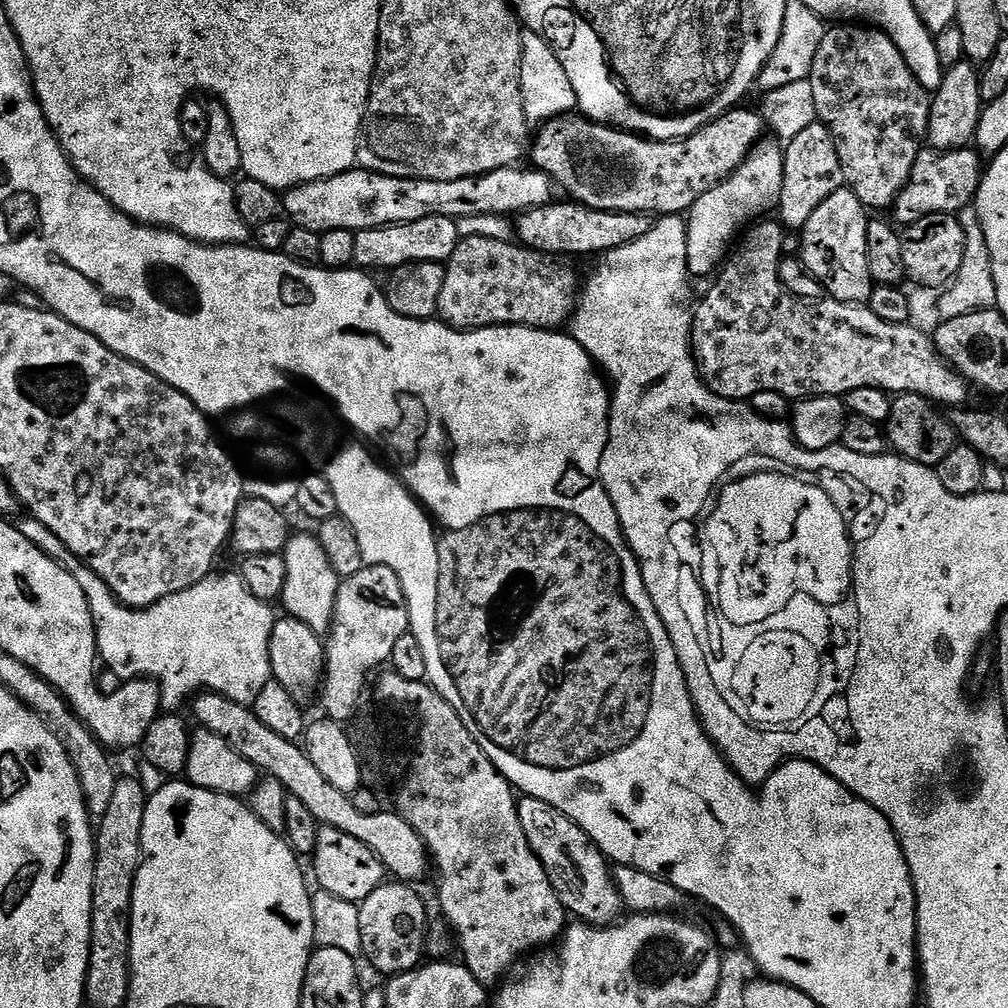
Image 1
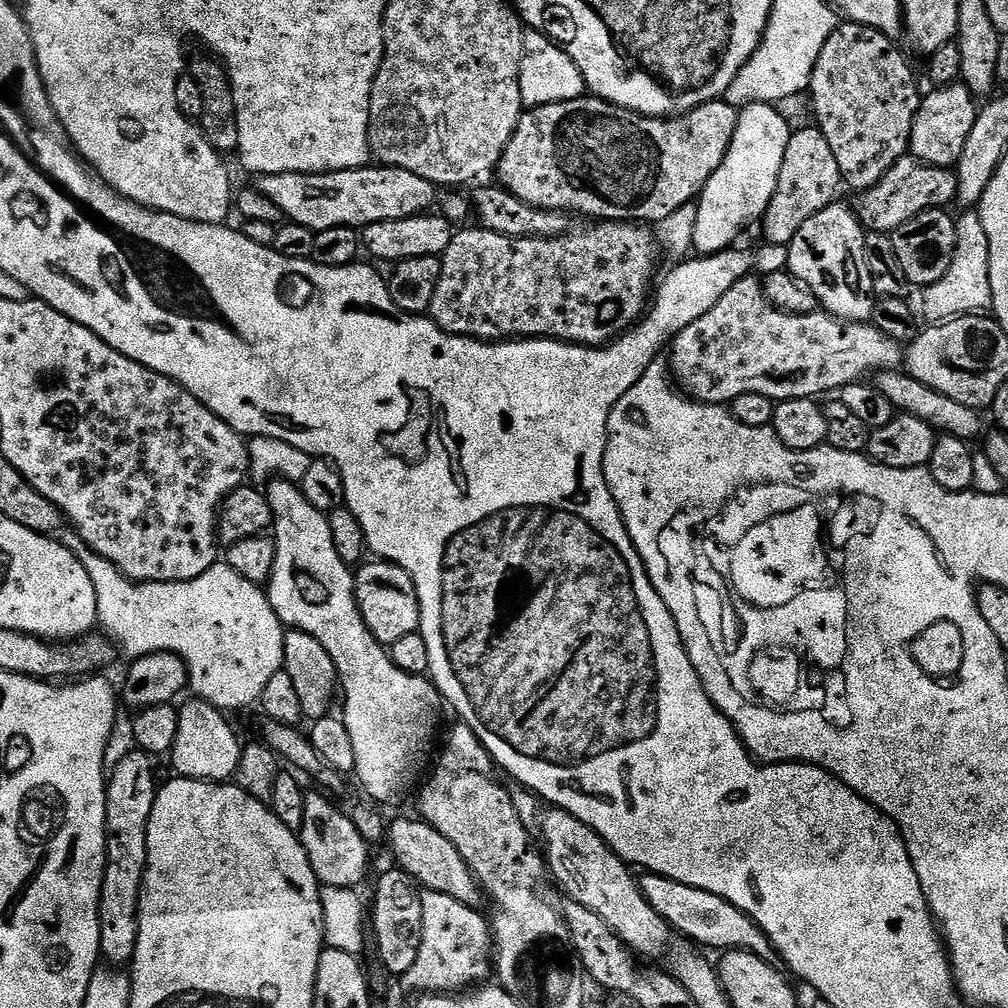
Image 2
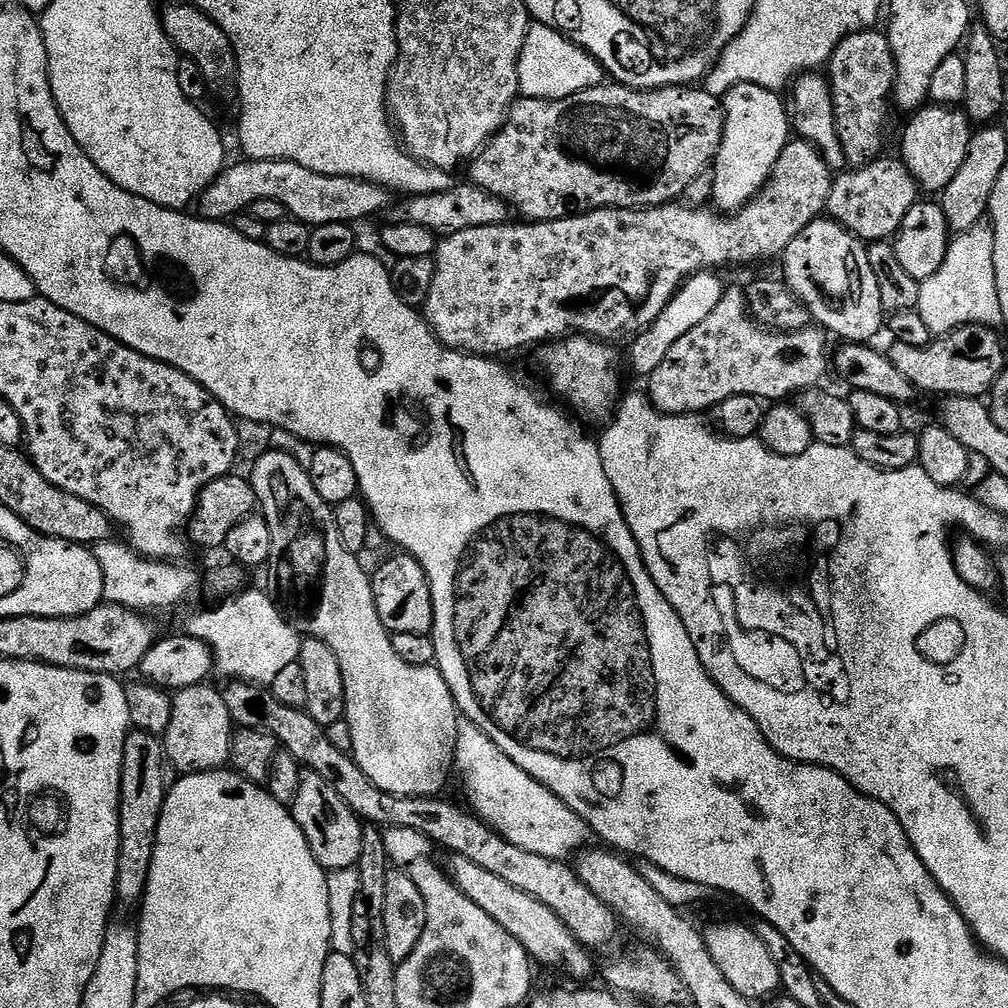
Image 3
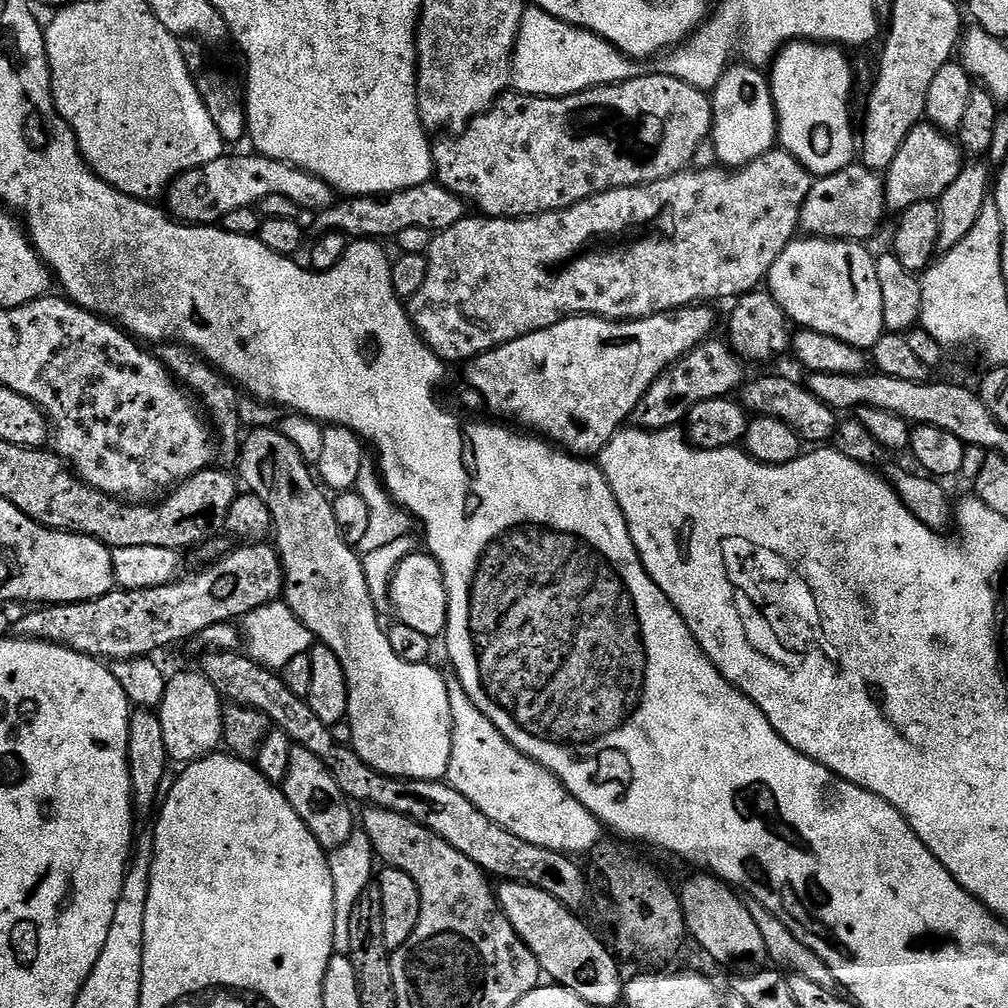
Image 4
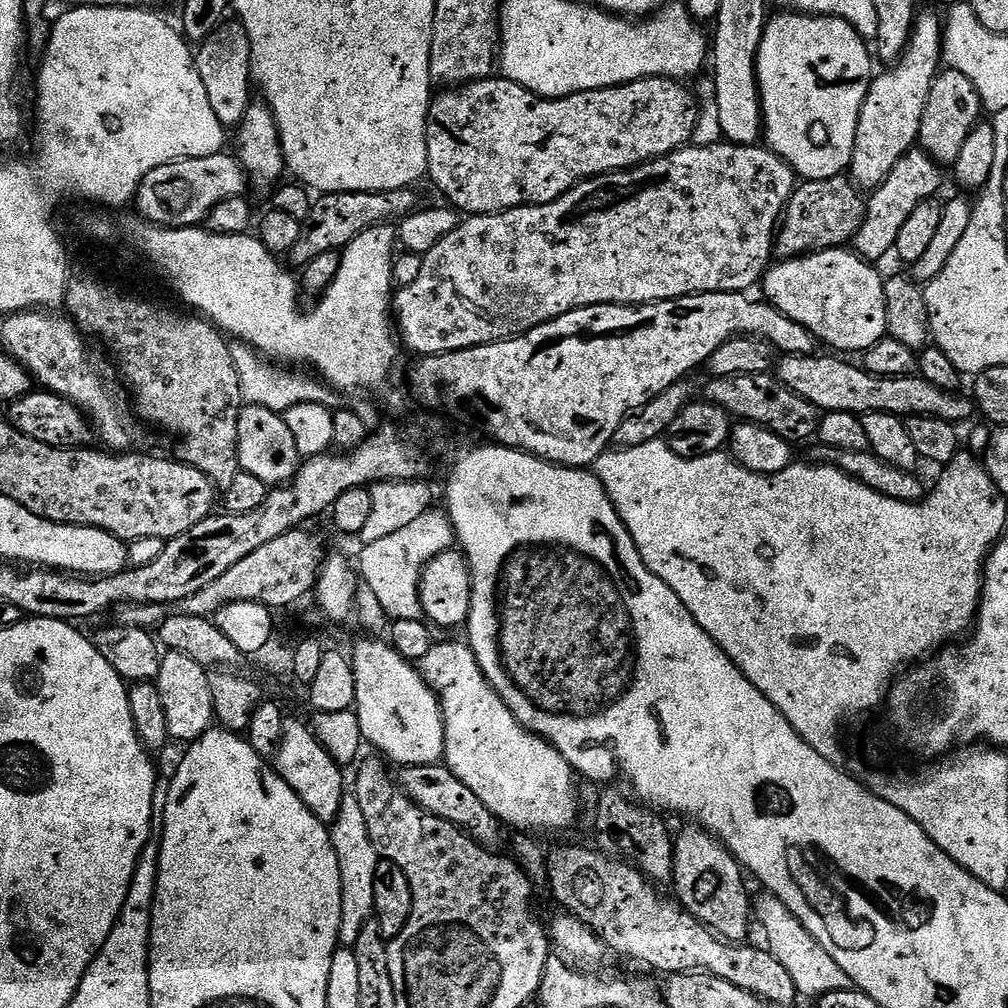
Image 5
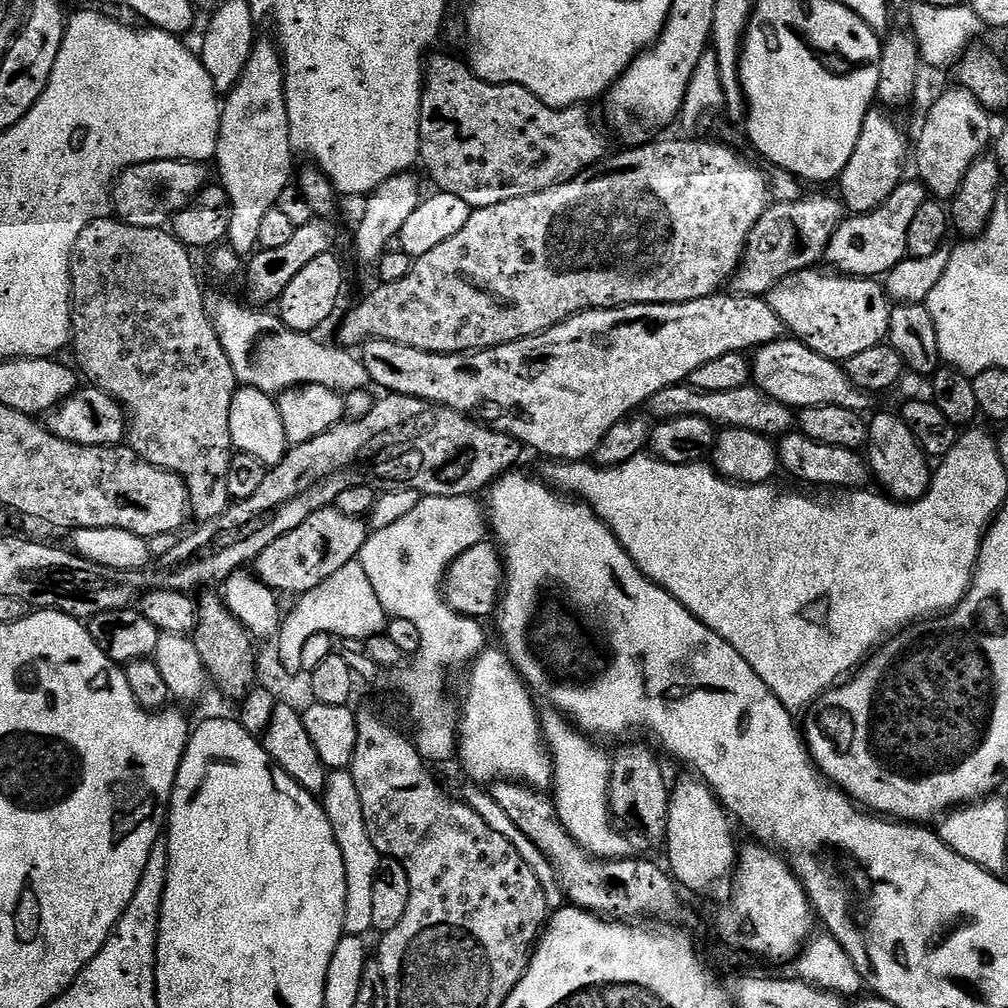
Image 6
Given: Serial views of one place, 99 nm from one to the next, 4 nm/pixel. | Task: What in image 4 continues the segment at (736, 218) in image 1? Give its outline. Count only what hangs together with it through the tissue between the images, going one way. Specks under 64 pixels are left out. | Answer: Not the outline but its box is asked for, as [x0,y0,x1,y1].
[710,63,778,170]

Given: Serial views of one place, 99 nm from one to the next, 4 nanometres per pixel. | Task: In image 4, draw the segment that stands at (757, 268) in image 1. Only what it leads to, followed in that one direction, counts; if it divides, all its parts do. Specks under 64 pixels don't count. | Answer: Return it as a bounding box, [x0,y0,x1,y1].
[630,338,745,432]

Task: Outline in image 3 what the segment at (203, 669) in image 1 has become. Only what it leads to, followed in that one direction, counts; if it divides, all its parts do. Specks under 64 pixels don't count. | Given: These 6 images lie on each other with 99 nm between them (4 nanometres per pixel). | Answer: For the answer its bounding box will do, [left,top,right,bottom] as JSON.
[95,538,302,686]

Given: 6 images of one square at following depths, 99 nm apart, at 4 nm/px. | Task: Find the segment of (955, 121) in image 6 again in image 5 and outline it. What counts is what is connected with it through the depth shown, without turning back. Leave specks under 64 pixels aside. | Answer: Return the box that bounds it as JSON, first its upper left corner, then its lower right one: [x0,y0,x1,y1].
[919,70,982,164]

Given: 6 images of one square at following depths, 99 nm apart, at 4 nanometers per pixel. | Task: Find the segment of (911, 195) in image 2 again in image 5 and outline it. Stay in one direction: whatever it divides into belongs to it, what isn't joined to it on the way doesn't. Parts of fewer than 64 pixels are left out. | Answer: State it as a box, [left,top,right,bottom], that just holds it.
[774,175,866,260]

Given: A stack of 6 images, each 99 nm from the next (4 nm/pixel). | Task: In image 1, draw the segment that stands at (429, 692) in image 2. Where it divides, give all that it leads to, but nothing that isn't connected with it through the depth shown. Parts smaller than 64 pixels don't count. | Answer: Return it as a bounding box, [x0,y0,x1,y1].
[282,534,342,633]

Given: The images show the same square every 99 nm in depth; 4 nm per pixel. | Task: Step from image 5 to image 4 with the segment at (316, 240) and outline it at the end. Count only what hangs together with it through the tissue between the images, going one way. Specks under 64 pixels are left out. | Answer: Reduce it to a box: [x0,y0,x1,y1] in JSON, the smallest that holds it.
[315,182,466,241]

